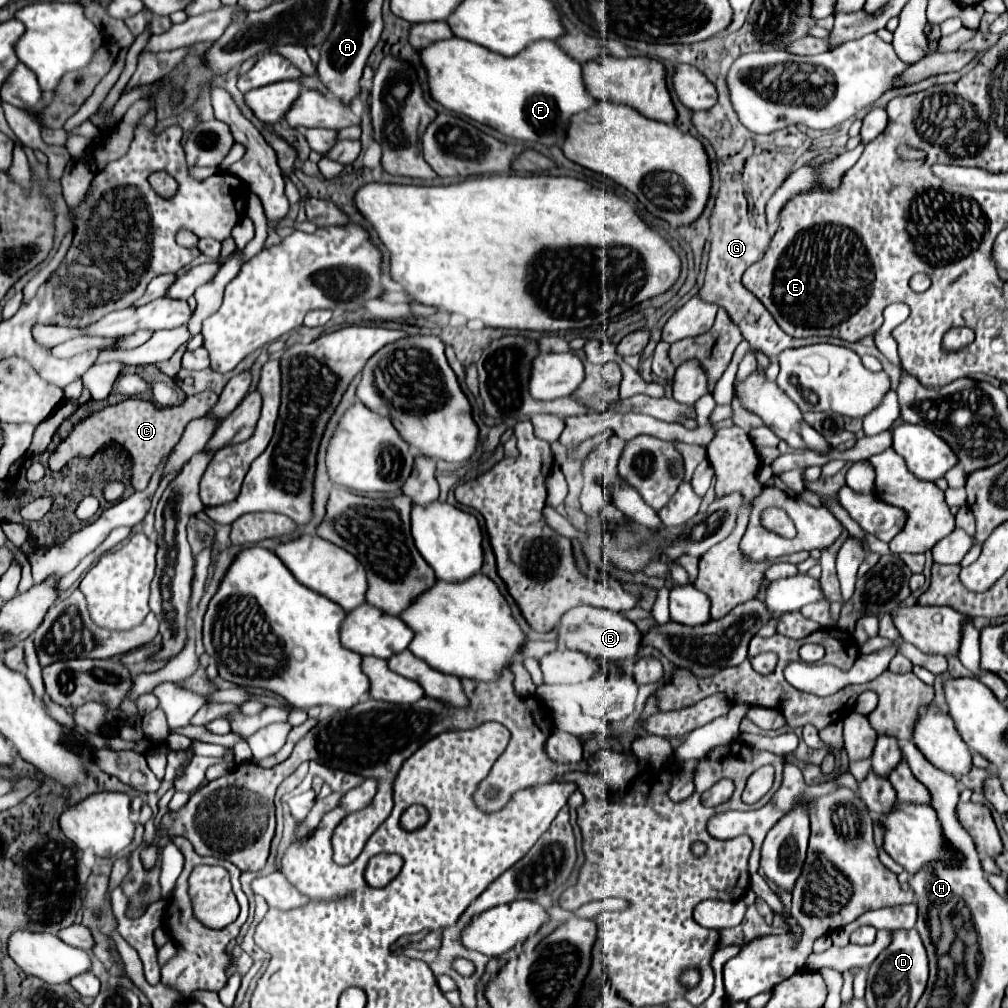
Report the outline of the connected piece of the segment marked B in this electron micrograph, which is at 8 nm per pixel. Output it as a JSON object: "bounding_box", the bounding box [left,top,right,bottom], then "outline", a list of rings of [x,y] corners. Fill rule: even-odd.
{"bounding_box":[560,607,642,663],"outline":[[[574,607],[562,617],[560,643],[568,649],[578,649],[594,659],[608,659],[622,663],[624,659],[638,659],[642,645],[642,631],[624,615],[602,607]]]}

